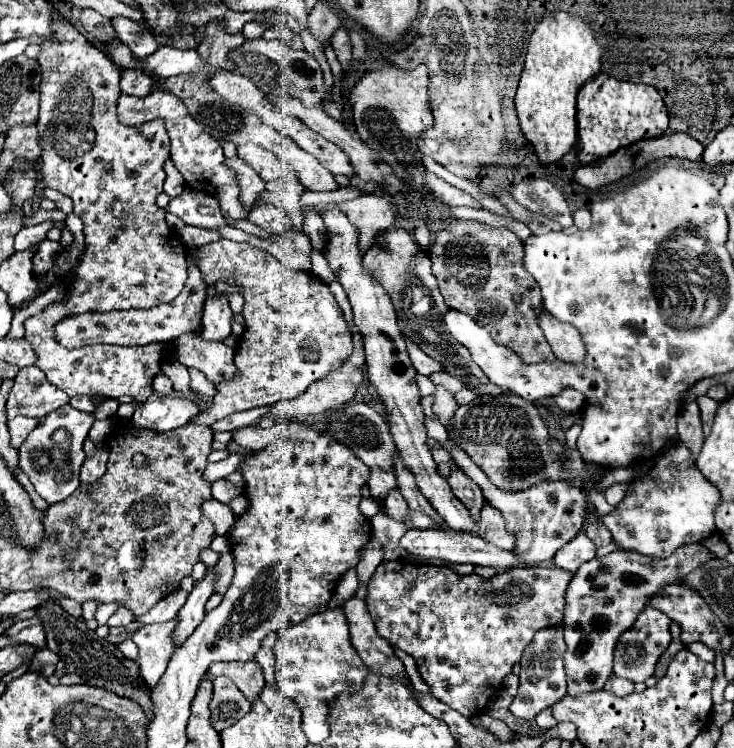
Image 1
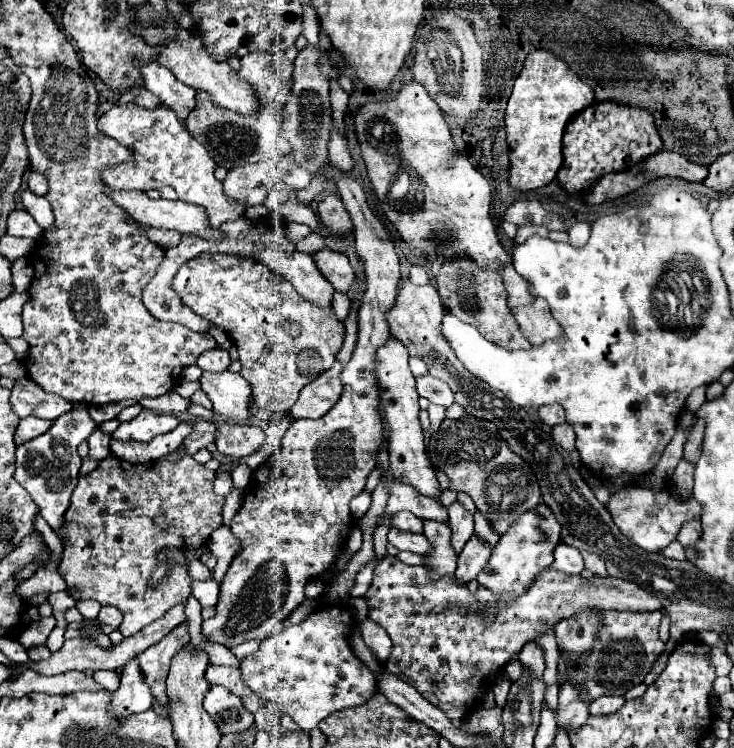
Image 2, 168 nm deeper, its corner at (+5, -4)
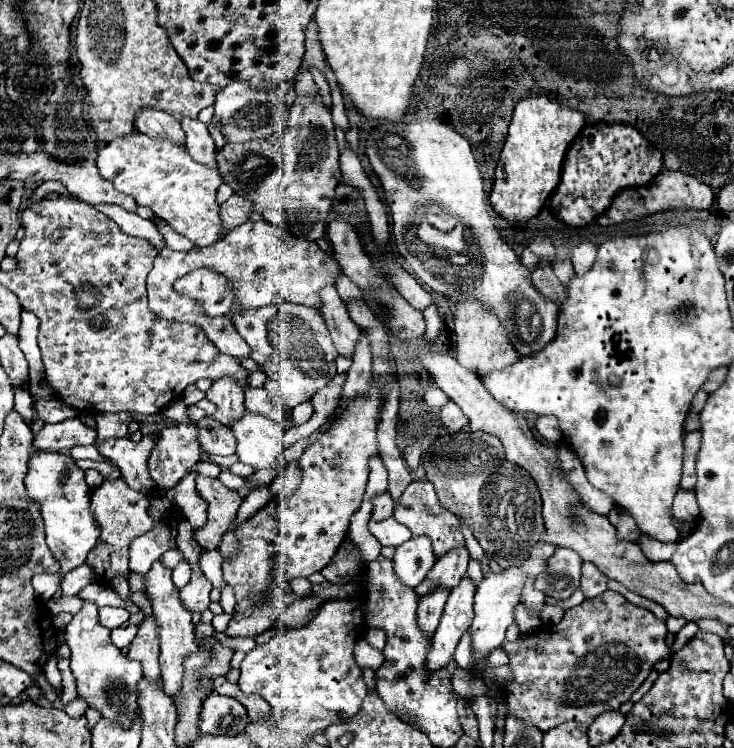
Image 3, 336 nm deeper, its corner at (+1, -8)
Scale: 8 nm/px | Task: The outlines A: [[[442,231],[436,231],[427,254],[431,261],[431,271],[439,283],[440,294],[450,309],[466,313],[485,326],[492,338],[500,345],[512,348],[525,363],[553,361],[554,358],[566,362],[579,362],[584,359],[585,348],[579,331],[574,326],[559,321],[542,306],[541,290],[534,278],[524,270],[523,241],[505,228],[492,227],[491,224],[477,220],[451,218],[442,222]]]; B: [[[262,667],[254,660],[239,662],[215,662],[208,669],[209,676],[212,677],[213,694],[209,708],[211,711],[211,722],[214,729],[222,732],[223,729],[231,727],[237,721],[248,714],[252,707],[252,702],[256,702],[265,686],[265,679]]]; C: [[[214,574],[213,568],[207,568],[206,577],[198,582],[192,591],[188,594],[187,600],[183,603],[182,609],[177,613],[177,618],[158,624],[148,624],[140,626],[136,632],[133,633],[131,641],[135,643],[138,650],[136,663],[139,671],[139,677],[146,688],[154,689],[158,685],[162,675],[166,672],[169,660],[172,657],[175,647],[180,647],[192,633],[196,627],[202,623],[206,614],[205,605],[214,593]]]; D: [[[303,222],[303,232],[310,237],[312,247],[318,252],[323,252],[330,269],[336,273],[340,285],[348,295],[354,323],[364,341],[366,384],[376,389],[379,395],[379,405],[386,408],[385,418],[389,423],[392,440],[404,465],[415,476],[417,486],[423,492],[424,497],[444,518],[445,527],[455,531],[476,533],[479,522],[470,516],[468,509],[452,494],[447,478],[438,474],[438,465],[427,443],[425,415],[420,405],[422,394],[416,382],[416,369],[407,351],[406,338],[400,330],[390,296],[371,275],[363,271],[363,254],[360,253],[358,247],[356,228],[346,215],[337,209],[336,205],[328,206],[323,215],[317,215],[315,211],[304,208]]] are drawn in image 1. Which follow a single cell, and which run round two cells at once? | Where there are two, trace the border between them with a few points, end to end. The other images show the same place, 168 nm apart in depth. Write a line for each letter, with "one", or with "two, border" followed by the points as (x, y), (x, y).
A: two, border (541, 305), (535, 312), (536, 325), (541, 330), (555, 357)
B: two, border (212, 677), (218, 675), (227, 676), (251, 702)
C: two, border (177, 618), (171, 632), (171, 642), (175, 646)
D: two, border (321, 215), (327, 231), (327, 242), (324, 245), (323, 251)

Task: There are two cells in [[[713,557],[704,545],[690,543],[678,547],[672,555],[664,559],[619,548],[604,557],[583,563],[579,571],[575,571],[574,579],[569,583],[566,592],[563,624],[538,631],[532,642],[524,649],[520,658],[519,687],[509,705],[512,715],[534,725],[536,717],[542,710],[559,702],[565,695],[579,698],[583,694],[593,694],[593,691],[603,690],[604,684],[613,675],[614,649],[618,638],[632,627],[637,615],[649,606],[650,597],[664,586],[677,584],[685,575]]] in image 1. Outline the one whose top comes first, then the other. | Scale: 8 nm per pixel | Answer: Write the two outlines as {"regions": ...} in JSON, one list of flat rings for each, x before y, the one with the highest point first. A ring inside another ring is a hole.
{"regions":[[[700,543,685,544,667,558,659,559,644,556,641,553,619,548,604,557,594,558,575,571,574,579,569,583,565,597,563,616,563,639,565,642,564,669,567,694,579,698,583,694,601,691,604,684,613,675,614,649,620,635,635,623,637,615,649,606,649,600,658,589,677,584,685,575,713,558,707,547]],[[563,624,548,627,548,630,535,633,532,642,524,649,522,658,520,658,519,687,517,687,517,693,509,705,513,716,534,725,536,717,542,710,559,702,567,695,564,653]]]}

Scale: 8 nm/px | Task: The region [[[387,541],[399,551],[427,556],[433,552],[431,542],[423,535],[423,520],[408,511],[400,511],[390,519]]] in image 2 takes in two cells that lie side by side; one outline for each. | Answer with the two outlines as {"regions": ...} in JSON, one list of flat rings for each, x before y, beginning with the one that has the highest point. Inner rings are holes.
{"regions":[[[408,511,396,513,390,521,390,528,411,533,421,533,423,531,423,520]],[[389,528,387,541,394,545,399,551,410,551,419,555,427,556,433,552,431,542,421,533,411,533]]]}

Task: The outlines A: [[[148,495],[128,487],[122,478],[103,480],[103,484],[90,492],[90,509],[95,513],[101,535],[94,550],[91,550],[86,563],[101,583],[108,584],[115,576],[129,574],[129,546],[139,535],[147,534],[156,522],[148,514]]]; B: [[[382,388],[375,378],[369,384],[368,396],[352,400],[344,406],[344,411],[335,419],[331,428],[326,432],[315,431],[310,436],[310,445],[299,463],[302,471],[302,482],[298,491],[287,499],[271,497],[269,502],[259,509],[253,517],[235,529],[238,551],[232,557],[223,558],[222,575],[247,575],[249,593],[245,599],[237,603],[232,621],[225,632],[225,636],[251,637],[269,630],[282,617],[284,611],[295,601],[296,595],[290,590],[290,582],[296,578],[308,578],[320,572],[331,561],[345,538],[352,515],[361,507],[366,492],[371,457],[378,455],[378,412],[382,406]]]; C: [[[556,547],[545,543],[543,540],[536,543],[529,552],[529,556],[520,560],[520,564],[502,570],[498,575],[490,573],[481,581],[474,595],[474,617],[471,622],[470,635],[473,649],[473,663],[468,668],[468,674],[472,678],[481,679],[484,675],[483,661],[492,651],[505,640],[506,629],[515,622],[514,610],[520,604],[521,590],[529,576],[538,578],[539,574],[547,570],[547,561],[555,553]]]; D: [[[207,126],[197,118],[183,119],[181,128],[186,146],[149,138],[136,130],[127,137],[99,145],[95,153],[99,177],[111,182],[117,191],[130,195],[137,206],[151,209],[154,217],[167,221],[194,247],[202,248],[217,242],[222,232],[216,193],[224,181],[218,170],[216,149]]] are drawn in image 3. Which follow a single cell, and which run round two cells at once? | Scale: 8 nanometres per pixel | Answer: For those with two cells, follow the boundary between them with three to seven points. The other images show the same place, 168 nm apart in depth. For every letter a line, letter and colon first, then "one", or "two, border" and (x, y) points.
A: one
B: one
C: one
D: two, border (186, 146), (185, 148), (192, 158), (205, 166), (217, 168)

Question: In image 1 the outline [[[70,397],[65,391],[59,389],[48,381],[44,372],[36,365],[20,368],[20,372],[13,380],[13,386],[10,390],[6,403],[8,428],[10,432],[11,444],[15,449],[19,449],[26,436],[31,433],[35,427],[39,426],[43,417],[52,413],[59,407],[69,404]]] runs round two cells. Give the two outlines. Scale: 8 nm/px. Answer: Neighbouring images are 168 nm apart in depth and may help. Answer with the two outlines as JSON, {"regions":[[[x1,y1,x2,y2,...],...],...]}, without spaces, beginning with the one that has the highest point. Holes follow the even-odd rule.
{"regions":[[[36,365,20,368,13,380,6,403,7,419,19,416,42,420,59,407,69,404,70,397,48,381]],[[23,416,8,420,12,447,15,447,16,450,19,449,22,442,26,440,26,436,29,435,35,427,38,427,40,422,40,419]]]}

